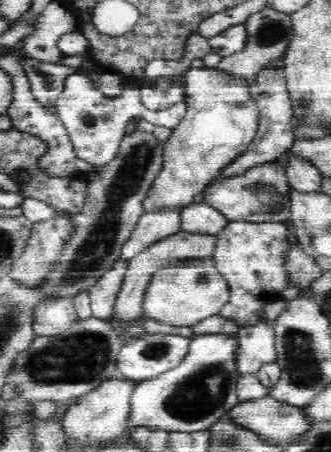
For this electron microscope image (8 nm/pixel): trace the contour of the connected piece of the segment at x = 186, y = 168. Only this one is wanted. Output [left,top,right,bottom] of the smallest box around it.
[141,66,260,212]

